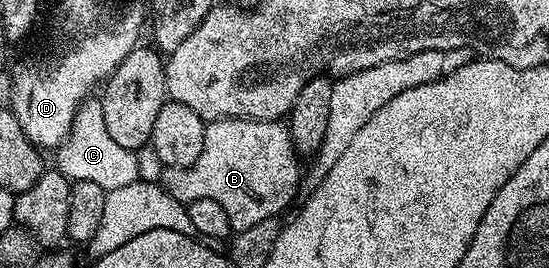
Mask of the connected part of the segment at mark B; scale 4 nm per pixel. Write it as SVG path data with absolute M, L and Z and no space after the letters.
M220 118L206 125L199 160L182 170L166 169L163 185L173 198L184 204L201 198L218 201L226 209L234 231L246 230L262 220L278 217L294 202L297 186L303 177L302 167L297 167L297 161L299 155L293 148L288 125L280 121L260 122L254 118Z

